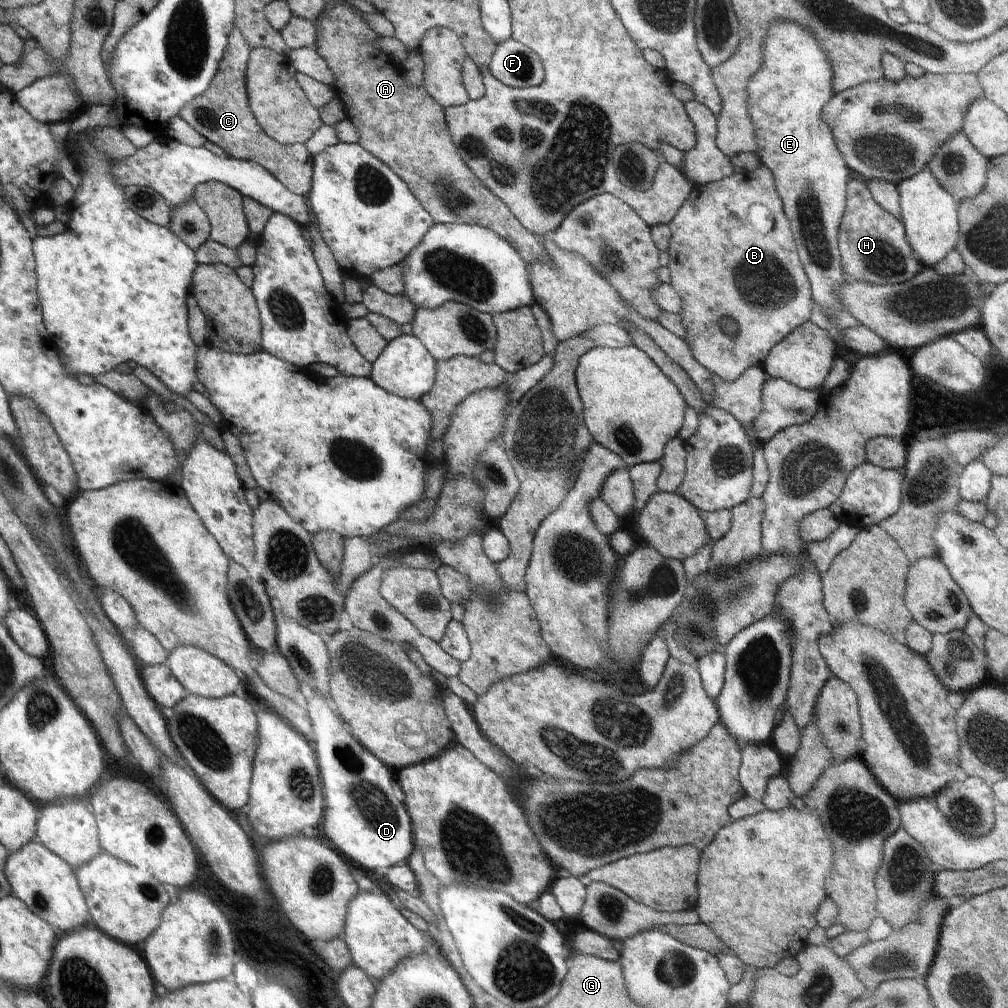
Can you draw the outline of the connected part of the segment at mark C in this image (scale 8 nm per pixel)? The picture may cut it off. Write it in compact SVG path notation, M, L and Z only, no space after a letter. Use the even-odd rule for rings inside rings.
M233 27L229 34L229 43L219 64L218 72L212 82L200 96L191 100L178 111L178 116L185 120L198 134L220 146L228 157L245 159L260 164L274 175L290 192L306 196L311 187L313 158L309 150L300 143L283 145L270 138L258 124L252 114L245 78L251 48L242 33Z

